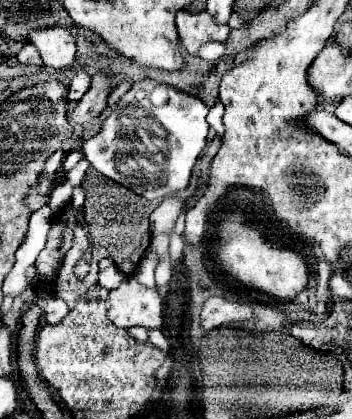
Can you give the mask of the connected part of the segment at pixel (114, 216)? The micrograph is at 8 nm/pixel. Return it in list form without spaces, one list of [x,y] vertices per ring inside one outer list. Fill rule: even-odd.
[[[93,168],[87,170],[83,182],[81,182],[81,188],[85,190],[85,224],[87,224],[87,232],[91,236],[91,242],[93,242],[93,260],[91,260],[91,270],[89,274],[79,282],[75,284],[75,290],[71,294],[65,294],[65,286],[63,286],[63,280],[57,280],[55,282],[55,294],[59,298],[63,298],[67,302],[69,308],[73,308],[77,304],[77,300],[89,290],[89,286],[95,286],[97,284],[97,274],[99,274],[99,268],[97,268],[97,262],[103,260],[103,258],[111,258],[115,262],[115,266],[125,274],[125,276],[131,276],[135,270],[137,270],[137,264],[141,260],[141,256],[145,254],[149,242],[151,242],[151,234],[149,234],[149,214],[157,208],[159,200],[145,200],[141,198],[139,194],[131,192],[129,188],[97,174]]]

